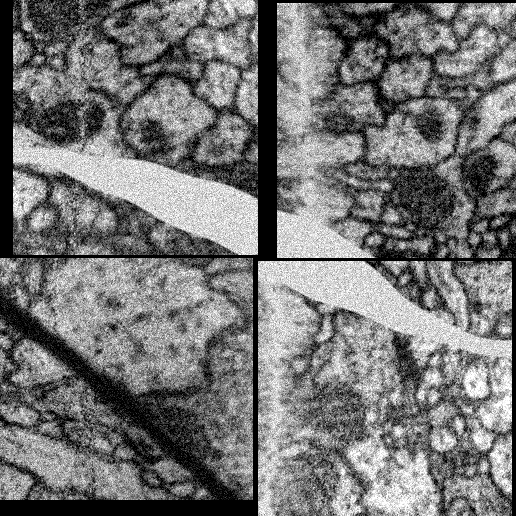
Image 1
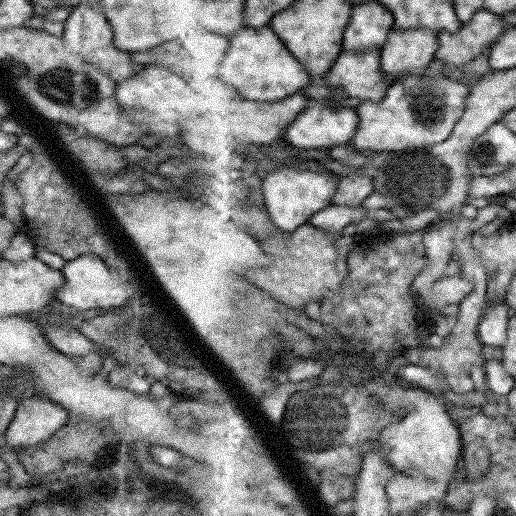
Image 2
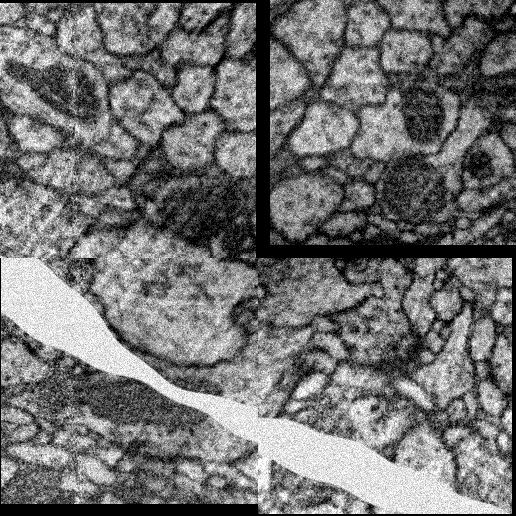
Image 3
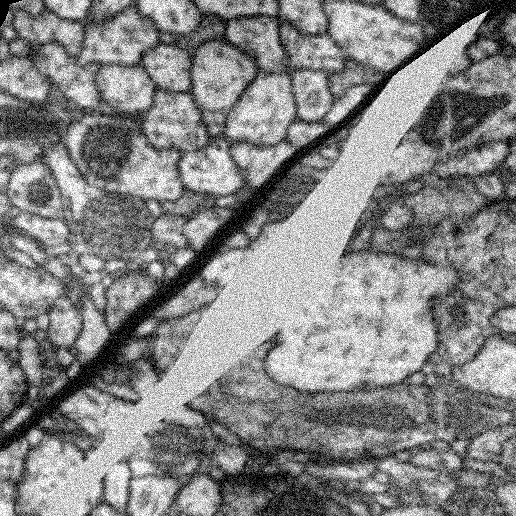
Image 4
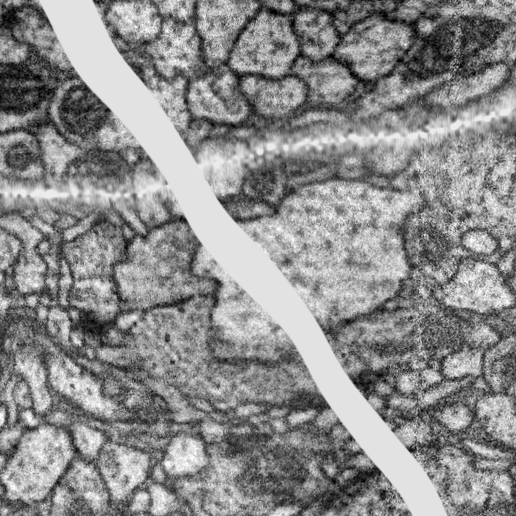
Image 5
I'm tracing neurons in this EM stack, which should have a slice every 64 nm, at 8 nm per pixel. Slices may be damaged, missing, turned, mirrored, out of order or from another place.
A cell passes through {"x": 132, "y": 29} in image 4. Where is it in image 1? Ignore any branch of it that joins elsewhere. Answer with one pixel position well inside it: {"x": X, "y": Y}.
{"x": 411, "y": 32}

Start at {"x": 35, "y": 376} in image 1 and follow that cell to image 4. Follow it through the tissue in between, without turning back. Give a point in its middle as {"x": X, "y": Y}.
{"x": 499, "y": 370}

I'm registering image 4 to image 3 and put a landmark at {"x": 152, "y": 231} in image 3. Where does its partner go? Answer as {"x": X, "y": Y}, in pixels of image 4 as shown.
{"x": 370, "y": 249}

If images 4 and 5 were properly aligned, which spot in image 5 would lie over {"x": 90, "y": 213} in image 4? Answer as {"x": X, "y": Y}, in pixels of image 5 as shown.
{"x": 70, "y": 173}

